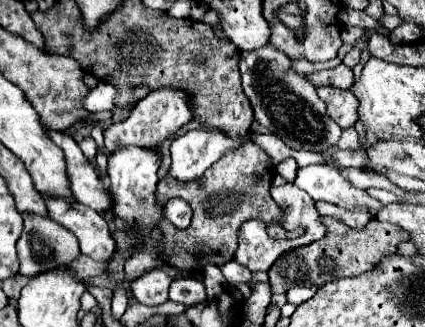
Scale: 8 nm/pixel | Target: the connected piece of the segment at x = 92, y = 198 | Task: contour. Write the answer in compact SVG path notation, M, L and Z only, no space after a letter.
M45 129L47 137L63 151L67 163L67 177L71 183L71 195L77 203L83 203L95 211L109 211L111 201L109 193L103 191L103 185L97 177L95 167L85 159L75 139L67 133Z

